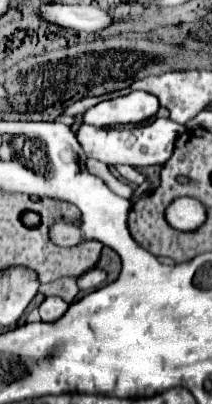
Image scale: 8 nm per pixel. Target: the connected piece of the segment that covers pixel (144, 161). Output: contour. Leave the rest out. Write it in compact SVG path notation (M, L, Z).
M155 119L151 123L143 125L131 125L131 127L93 127L81 123L77 131L77 141L83 147L83 153L87 159L97 159L109 167L115 165L129 165L129 167L151 167L151 165L163 165L173 155L175 139L179 137L179 131L185 131L179 123L173 123L171 119Z

